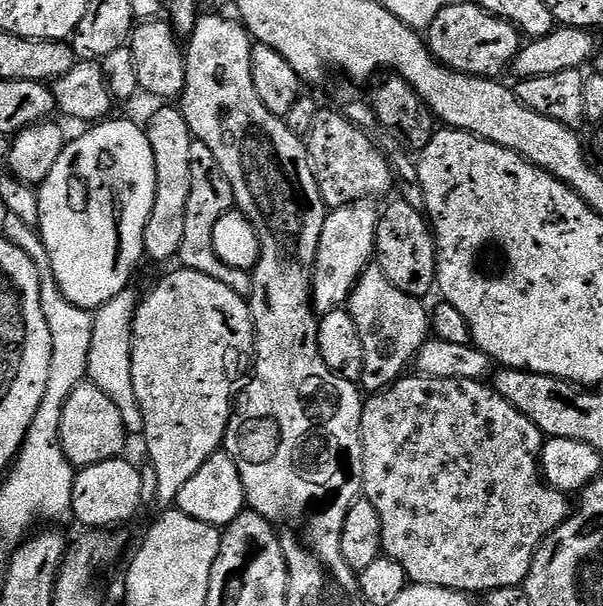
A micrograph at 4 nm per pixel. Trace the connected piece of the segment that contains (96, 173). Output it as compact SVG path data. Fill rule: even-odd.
M109 118L107 121L97 122L95 125L89 126L85 135L80 135L76 140L69 142L65 146L62 157L58 157L58 162L54 164L54 169L50 169L50 177L46 177L46 181L40 184L38 194L40 197L40 222L38 224L38 232L40 231L39 242L42 244L42 251L48 255L47 263L52 266L52 272L56 278L56 283L60 287L60 292L64 294L64 298L68 299L75 307L83 307L85 309L95 309L106 305L106 301L110 301L114 297L118 297L118 293L129 290L132 274L136 271L140 259L145 258L144 254L144 230L146 229L146 221L150 221L150 209L154 209L154 189L156 188L156 174L154 173L154 153L150 149L150 141L148 140L147 130L143 126L140 127L136 123L131 123L128 119Z

